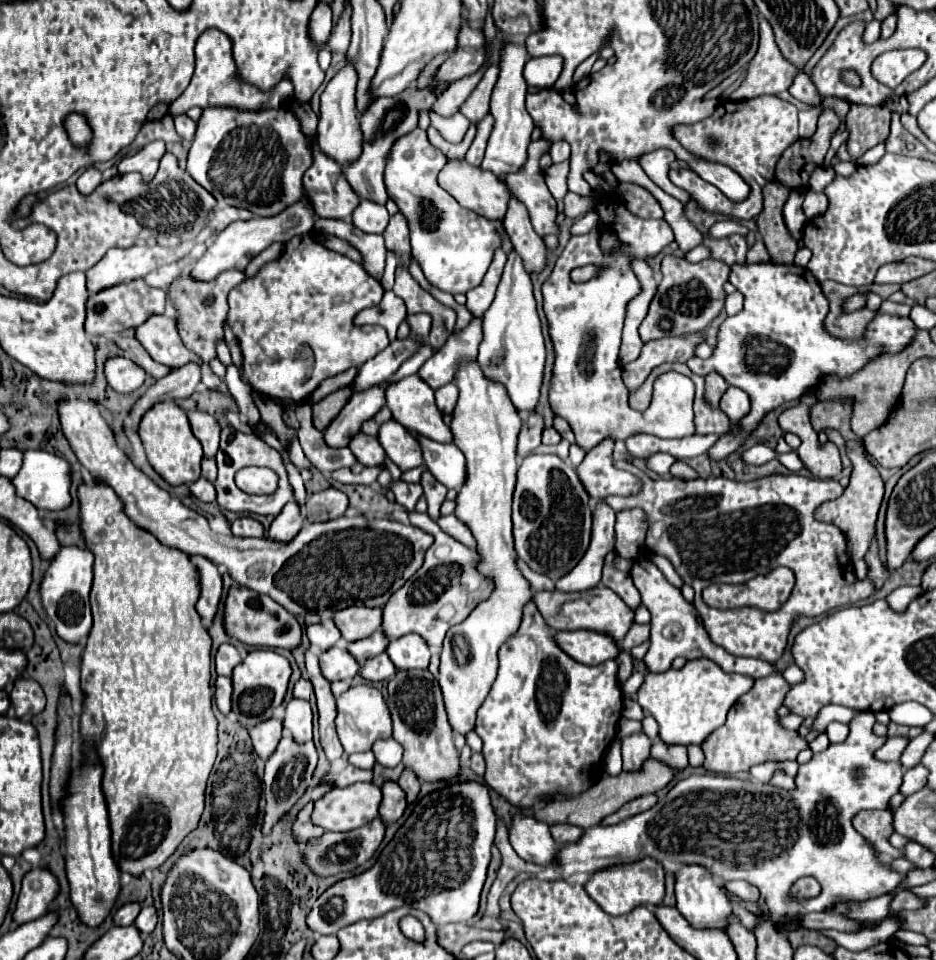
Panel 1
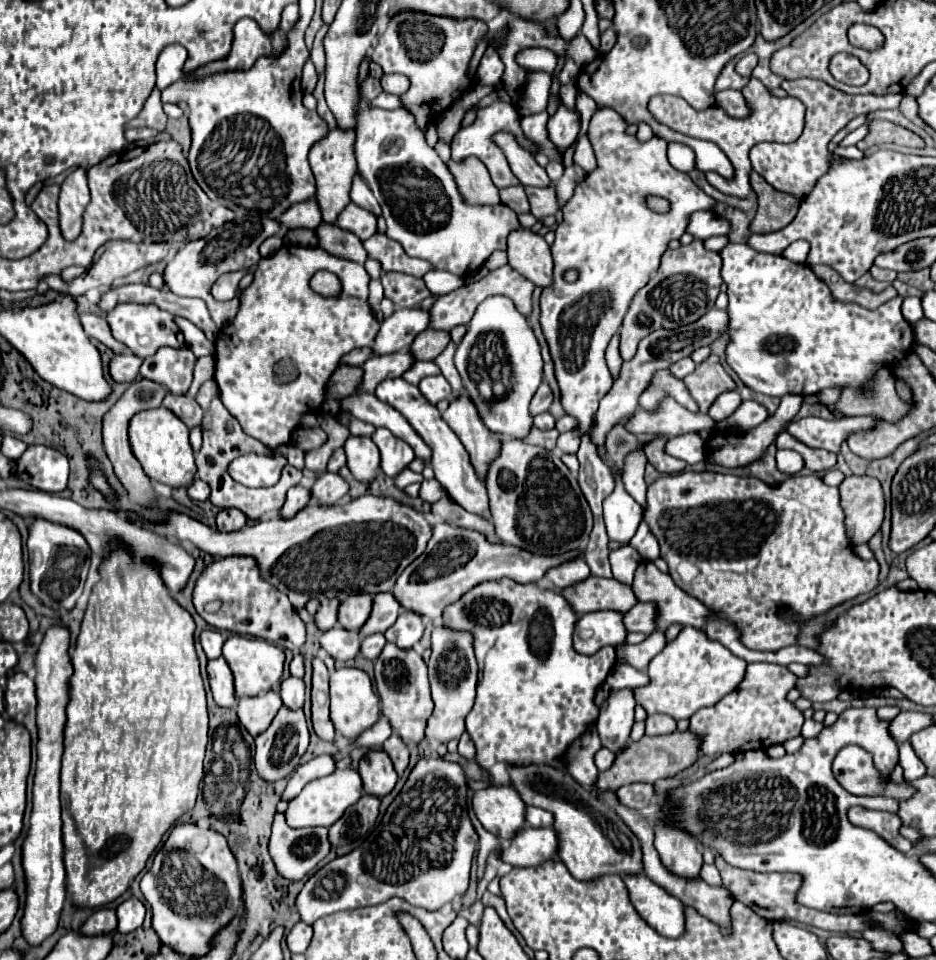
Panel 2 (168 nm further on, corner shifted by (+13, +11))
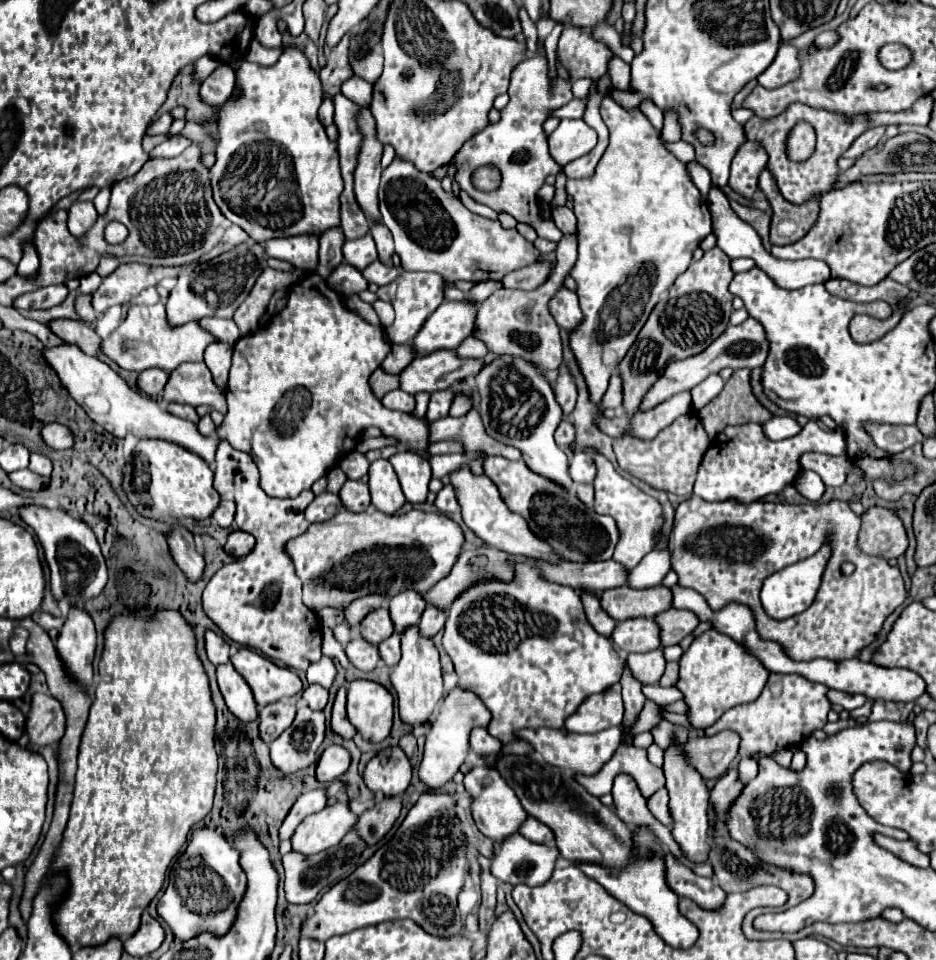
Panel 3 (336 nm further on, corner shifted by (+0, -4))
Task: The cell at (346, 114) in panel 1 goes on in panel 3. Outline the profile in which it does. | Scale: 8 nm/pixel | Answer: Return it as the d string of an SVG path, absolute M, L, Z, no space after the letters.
M333 226L329 230L325 230L319 238L321 242L321 248L319 248L319 268L317 272L321 276L329 276L331 268L337 266L339 262L343 262L343 242L345 242L345 234L343 234L343 228L341 226Z

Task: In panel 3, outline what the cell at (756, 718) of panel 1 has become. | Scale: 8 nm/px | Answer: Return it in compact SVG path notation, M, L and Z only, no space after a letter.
M771 674L761 696L755 702L727 710L713 726L705 730L705 734L711 736L721 730L737 732L741 736L739 756L771 756L791 746L797 748L813 734L813 730L819 730L827 724L827 712L831 710L831 702L827 700L825 692L827 688L823 688L823 684L811 684L801 676Z

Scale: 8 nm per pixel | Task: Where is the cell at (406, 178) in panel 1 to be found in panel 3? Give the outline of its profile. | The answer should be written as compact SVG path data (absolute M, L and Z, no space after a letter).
M395 156L393 162L381 172L381 184L379 184L379 212L381 212L381 220L387 224L387 228L389 228L391 234L393 234L395 252L399 254L401 266L403 266L403 270L407 270L407 272L417 272L417 270L421 270L421 272L437 272L437 274L443 276L445 282L455 282L455 280L467 280L467 282L497 280L497 282L499 282L499 280L503 280L509 272L515 272L515 270L521 270L521 268L525 268L525 266L531 266L531 264L535 264L535 260L539 258L539 250L537 250L529 240L525 240L525 238L519 234L517 228L503 228L499 220L489 220L489 218L485 218L485 216L479 216L479 214L469 212L469 210L461 204L461 198L459 198L455 192L443 190L441 182L439 182L437 178L433 178L429 172L417 170L411 162L403 160L403 158L399 160L399 156Z

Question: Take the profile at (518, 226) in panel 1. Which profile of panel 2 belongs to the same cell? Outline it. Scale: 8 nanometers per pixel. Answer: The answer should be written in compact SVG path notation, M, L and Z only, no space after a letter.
M530 229L514 231L508 237L508 263L538 287L552 285L552 255L544 237Z

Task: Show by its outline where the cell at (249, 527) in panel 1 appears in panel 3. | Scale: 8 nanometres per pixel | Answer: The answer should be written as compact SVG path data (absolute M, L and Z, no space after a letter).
M233 530L227 538L227 544L225 544L225 552L235 556L235 558L241 558L245 556L247 552L251 552L251 548L255 546L255 538L243 530Z

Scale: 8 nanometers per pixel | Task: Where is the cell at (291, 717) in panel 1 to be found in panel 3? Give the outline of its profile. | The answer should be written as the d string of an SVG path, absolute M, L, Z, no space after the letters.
M311 684L307 690L303 690L303 700L307 702L307 706L311 710L323 710L327 704L327 698L329 698L329 694L323 686Z

